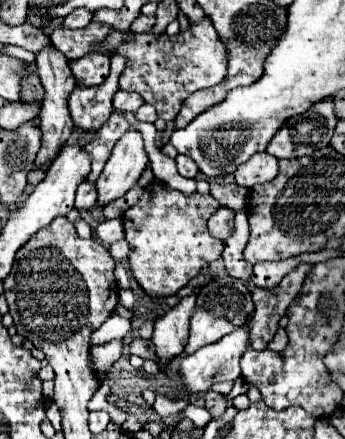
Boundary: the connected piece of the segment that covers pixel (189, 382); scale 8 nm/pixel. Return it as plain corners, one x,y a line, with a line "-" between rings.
241,325
239,329
235,329
233,333
229,333
227,337
219,339
217,343
211,343
207,347
201,347
199,351
195,351
193,355
183,357
181,367
179,367
179,377
181,377
181,397
185,395
193,395
193,393
201,393
211,389
213,383
221,383
221,381
235,381
241,373
239,369
239,359
241,355
247,351
247,325

